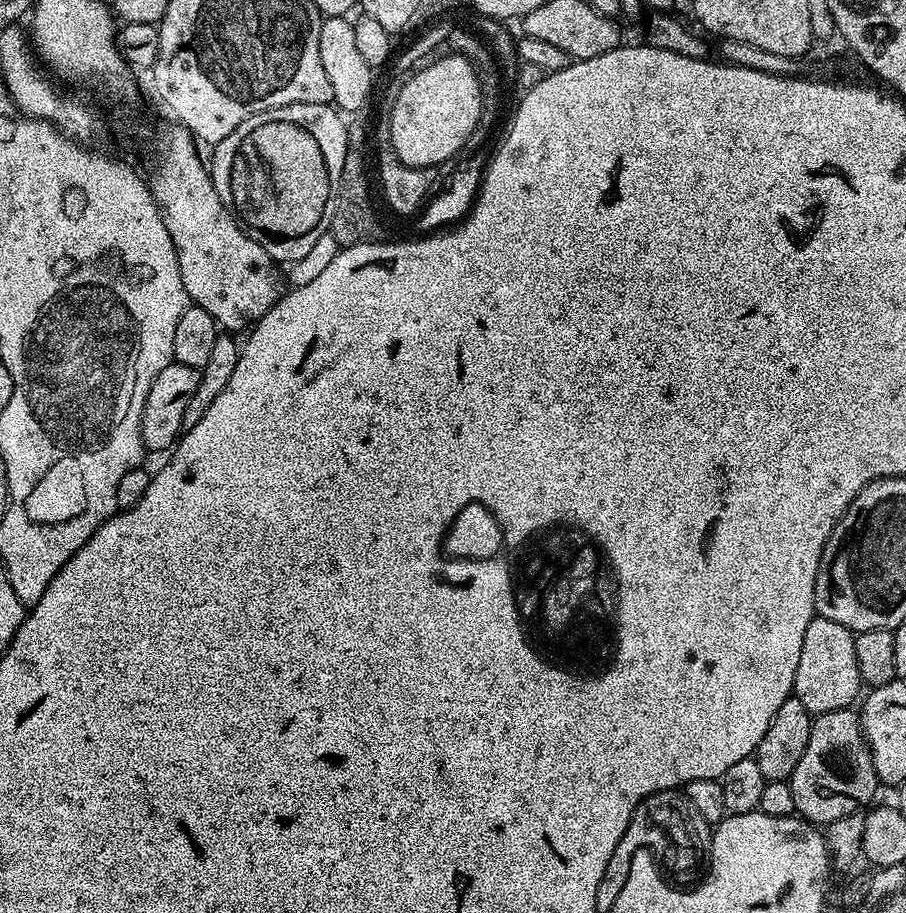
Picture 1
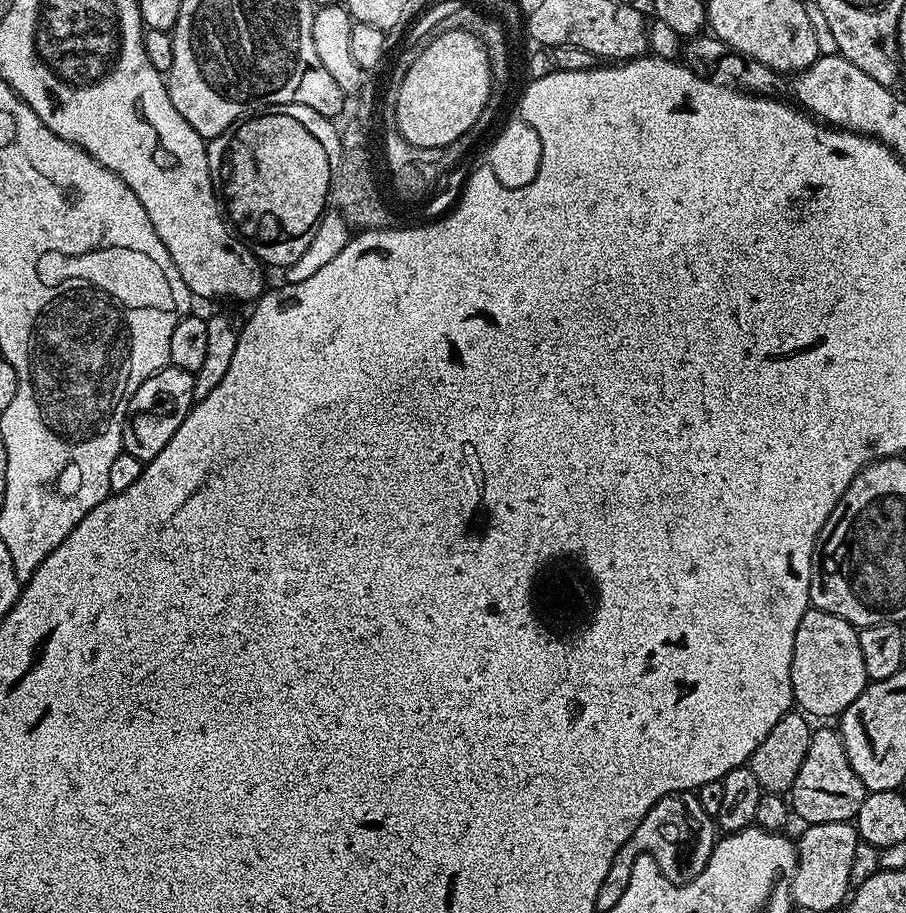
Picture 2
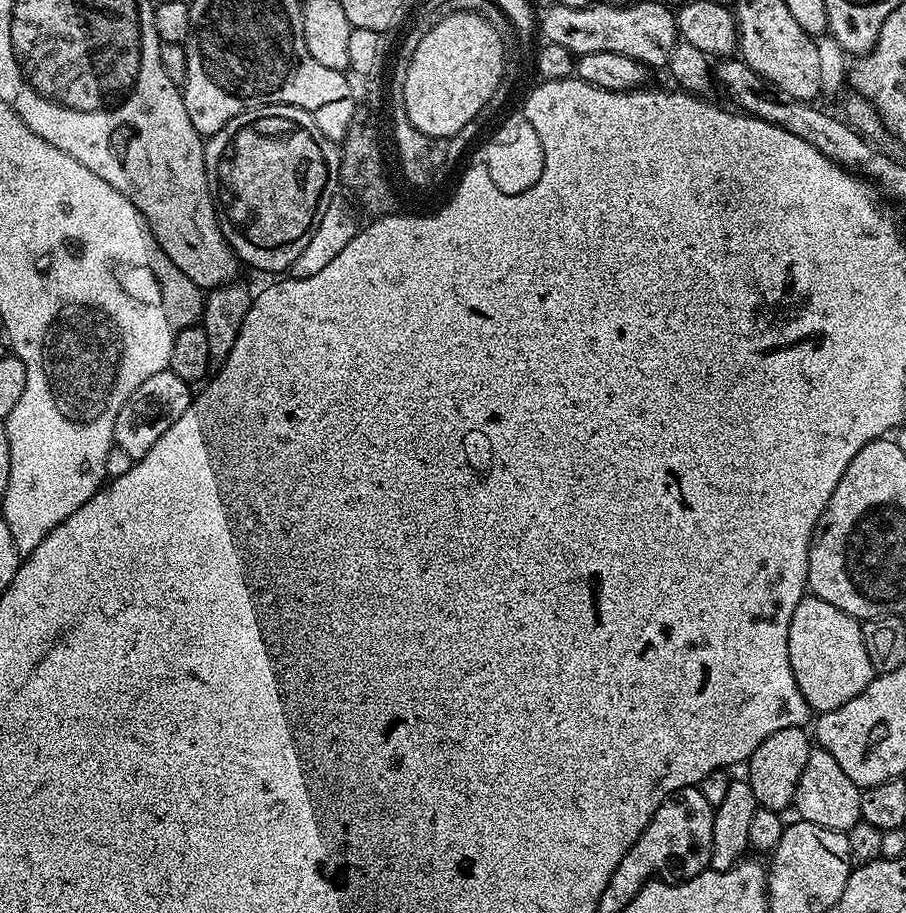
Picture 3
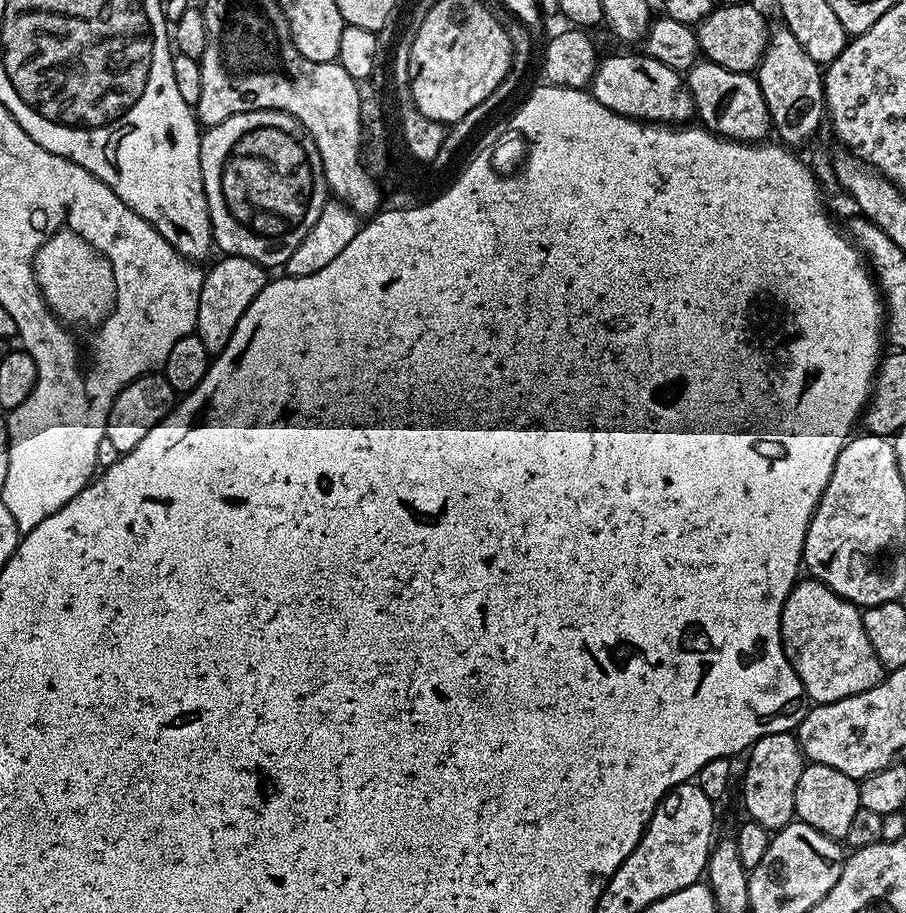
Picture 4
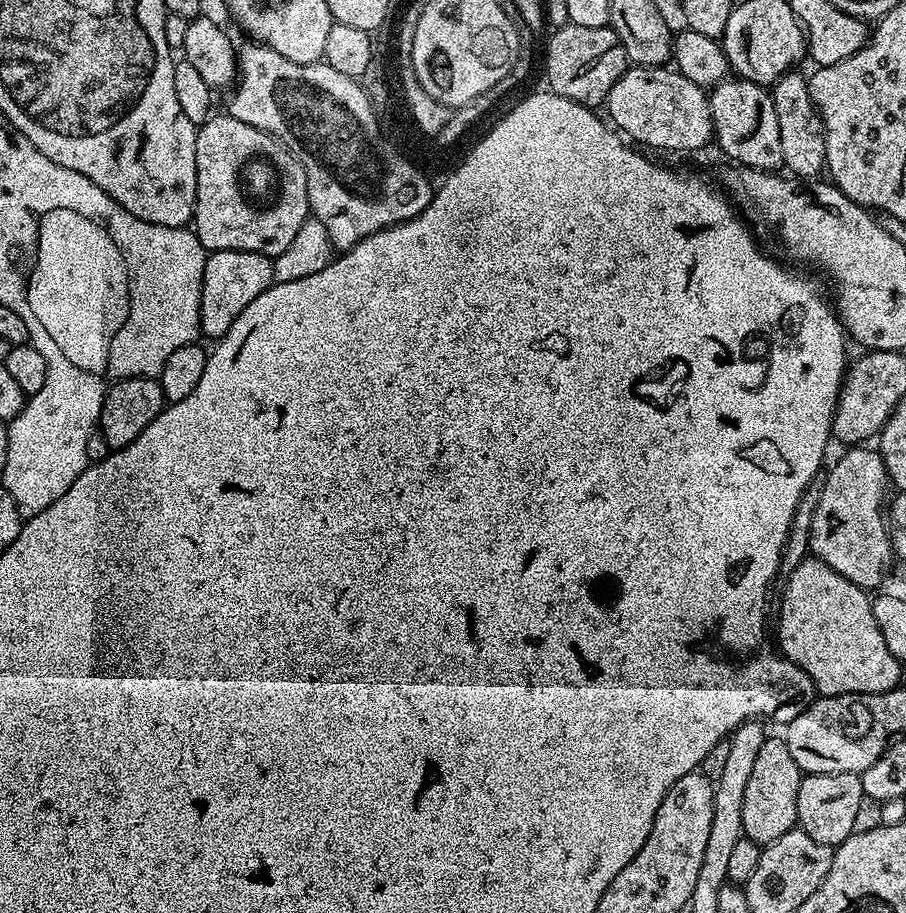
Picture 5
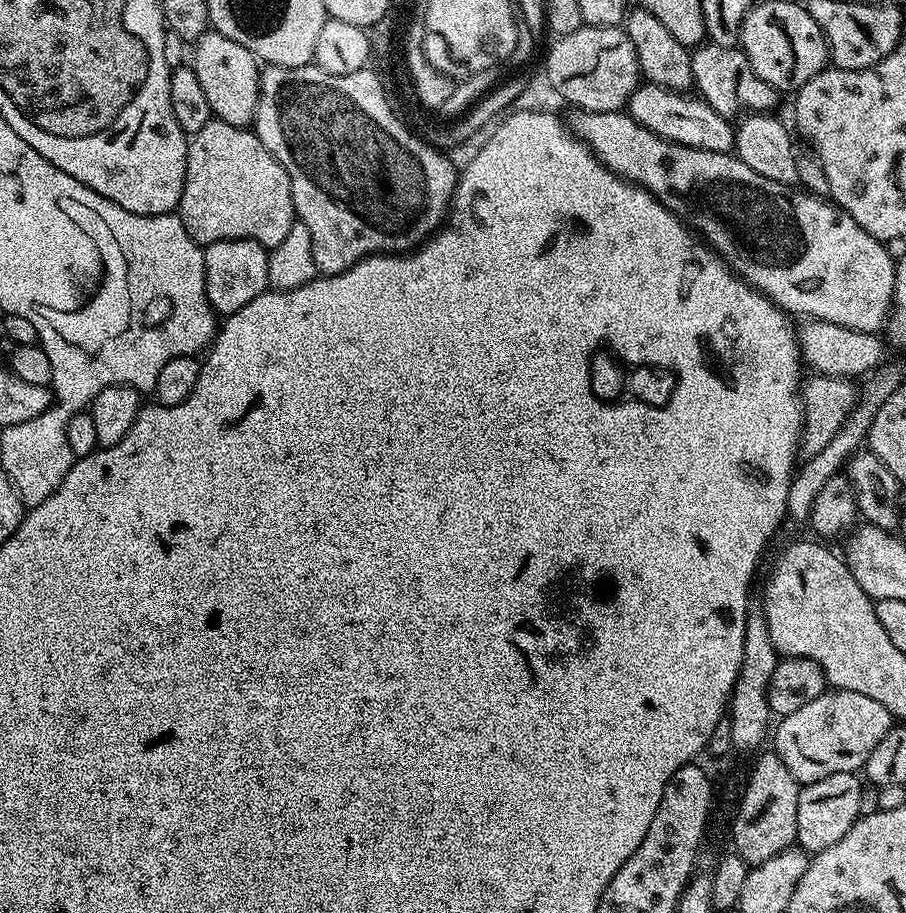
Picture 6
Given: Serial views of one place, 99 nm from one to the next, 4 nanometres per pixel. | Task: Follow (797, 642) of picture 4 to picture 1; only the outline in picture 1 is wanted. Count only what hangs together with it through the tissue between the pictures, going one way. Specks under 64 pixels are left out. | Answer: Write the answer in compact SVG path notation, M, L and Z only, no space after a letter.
M815 615L812 617L810 626L806 626L806 638L802 638L802 655L798 658L798 674L794 674L794 695L813 717L821 716L834 710L842 710L849 707L856 695L861 695L862 681L858 674L858 658L854 655L854 642L856 637L847 628L838 622L830 622L830 618L822 618Z

